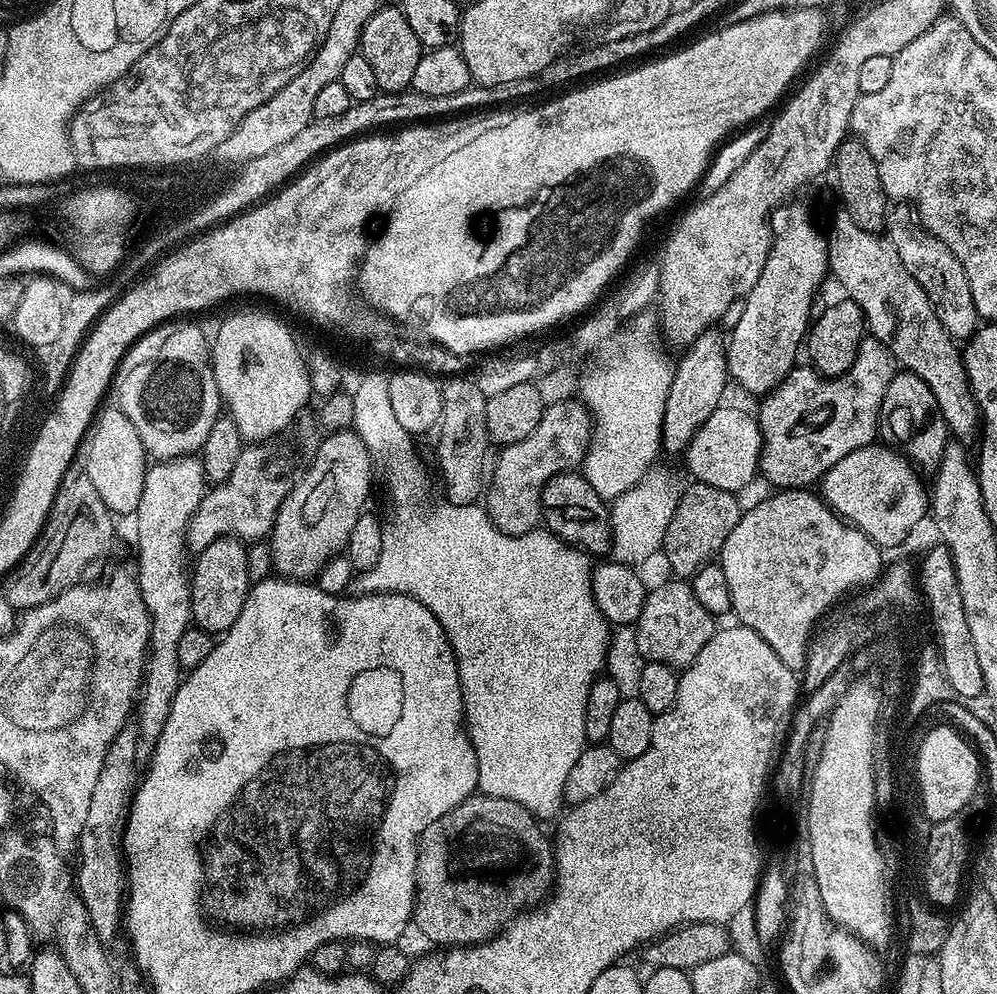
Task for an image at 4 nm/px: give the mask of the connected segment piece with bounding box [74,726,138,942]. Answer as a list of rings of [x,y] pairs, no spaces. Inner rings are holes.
[[[125,726],[110,742],[106,762],[98,774],[98,786],[94,786],[90,797],[90,807],[86,813],[88,825],[82,829],[80,841],[76,845],[74,860],[74,892],[85,908],[89,922],[96,931],[97,938],[109,942],[116,936],[122,924],[122,856],[118,851],[118,841],[138,780],[138,761],[136,759],[135,727]]]

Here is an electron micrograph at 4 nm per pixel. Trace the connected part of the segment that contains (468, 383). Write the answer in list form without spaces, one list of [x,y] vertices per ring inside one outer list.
[[[468,376],[451,377],[442,385],[442,414],[438,425],[436,460],[445,484],[445,501],[452,505],[475,503],[482,492],[480,466],[486,446],[490,441],[485,424],[485,402],[487,397],[478,389],[475,379]]]

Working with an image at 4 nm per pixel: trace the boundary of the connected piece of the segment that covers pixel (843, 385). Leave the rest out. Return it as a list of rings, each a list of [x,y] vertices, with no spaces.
[[[865,338],[857,348],[857,356],[848,372],[840,376],[826,377],[811,367],[793,366],[782,383],[759,401],[760,434],[764,445],[760,451],[761,477],[765,476],[776,490],[790,488],[807,489],[821,481],[836,462],[851,451],[873,443],[878,436],[880,407],[886,394],[886,386],[896,377],[898,365],[892,351],[881,340]]]

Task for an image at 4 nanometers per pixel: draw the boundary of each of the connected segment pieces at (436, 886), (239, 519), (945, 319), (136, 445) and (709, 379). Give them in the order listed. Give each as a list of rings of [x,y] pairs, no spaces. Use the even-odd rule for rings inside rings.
[[[481,792],[473,793],[459,803],[452,811],[447,811],[435,822],[430,822],[426,830],[416,841],[416,901],[412,907],[411,923],[428,940],[433,940],[436,946],[467,946],[469,944],[481,944],[492,936],[497,936],[500,931],[512,919],[529,908],[536,907],[551,893],[554,887],[554,844],[551,839],[544,837],[541,825],[528,808],[519,806],[506,798],[498,798],[494,795],[486,795]]]
[[[304,414],[283,432],[277,432],[268,440],[245,443],[238,454],[234,470],[230,470],[230,478],[209,487],[198,510],[194,510],[194,514],[188,519],[184,542],[189,553],[206,550],[210,542],[223,536],[233,536],[235,540],[245,542],[263,541],[271,533],[274,518],[286,494],[294,490],[304,472],[312,465],[321,439],[317,421]]]
[[[906,204],[895,205],[885,220],[886,238],[902,259],[902,266],[909,271],[926,296],[943,328],[955,340],[967,340],[980,326],[977,308],[970,293],[969,279],[958,258],[946,245],[921,228],[914,219],[913,209]]]
[[[105,407],[97,415],[86,440],[88,457],[82,460],[86,474],[94,481],[98,490],[98,498],[106,502],[109,512],[135,513],[138,502],[142,498],[142,486],[150,464],[142,446],[142,438],[138,438],[138,430],[134,430],[134,422],[126,418],[119,407]],[[145,460],[145,461],[144,461]]]
[[[710,327],[694,342],[679,353],[680,364],[672,370],[670,394],[666,398],[666,414],[662,414],[661,442],[665,453],[677,452],[683,454],[688,450],[688,443],[694,434],[714,414],[716,408],[721,407],[724,391],[730,388],[728,375],[728,349],[726,347],[725,333],[716,332]]]

